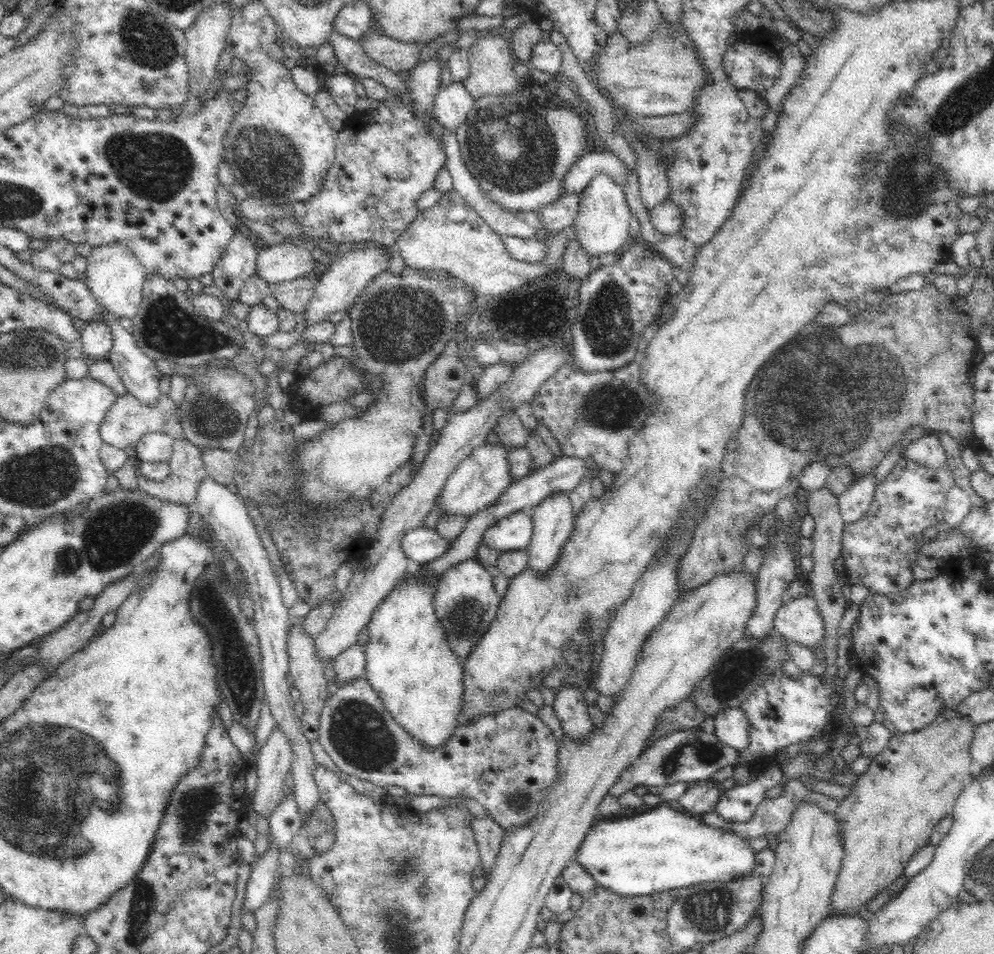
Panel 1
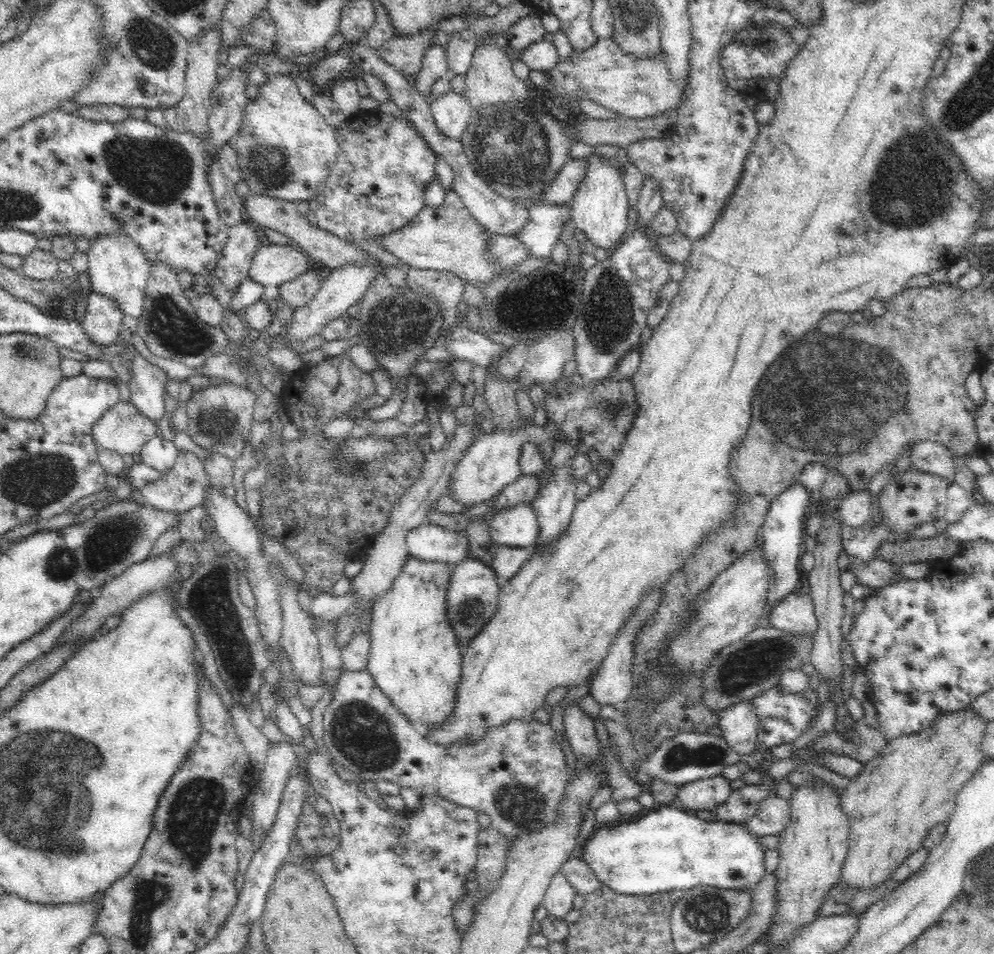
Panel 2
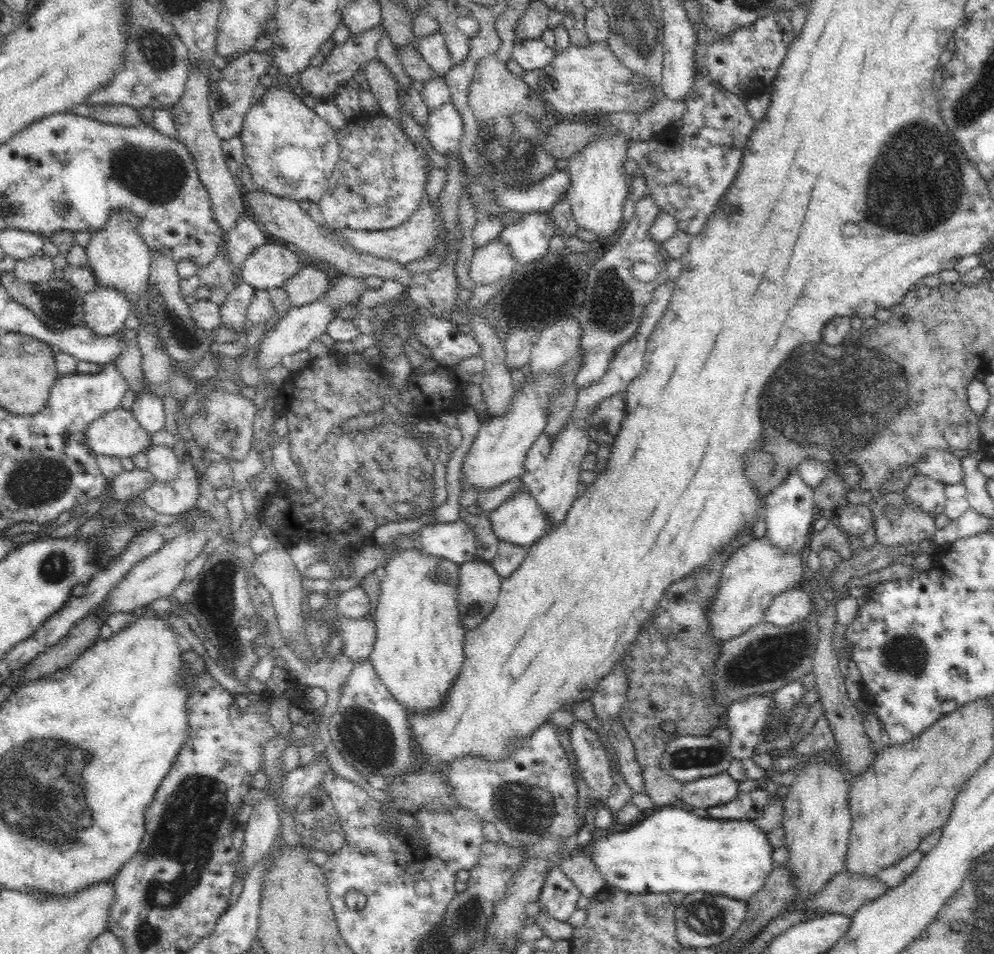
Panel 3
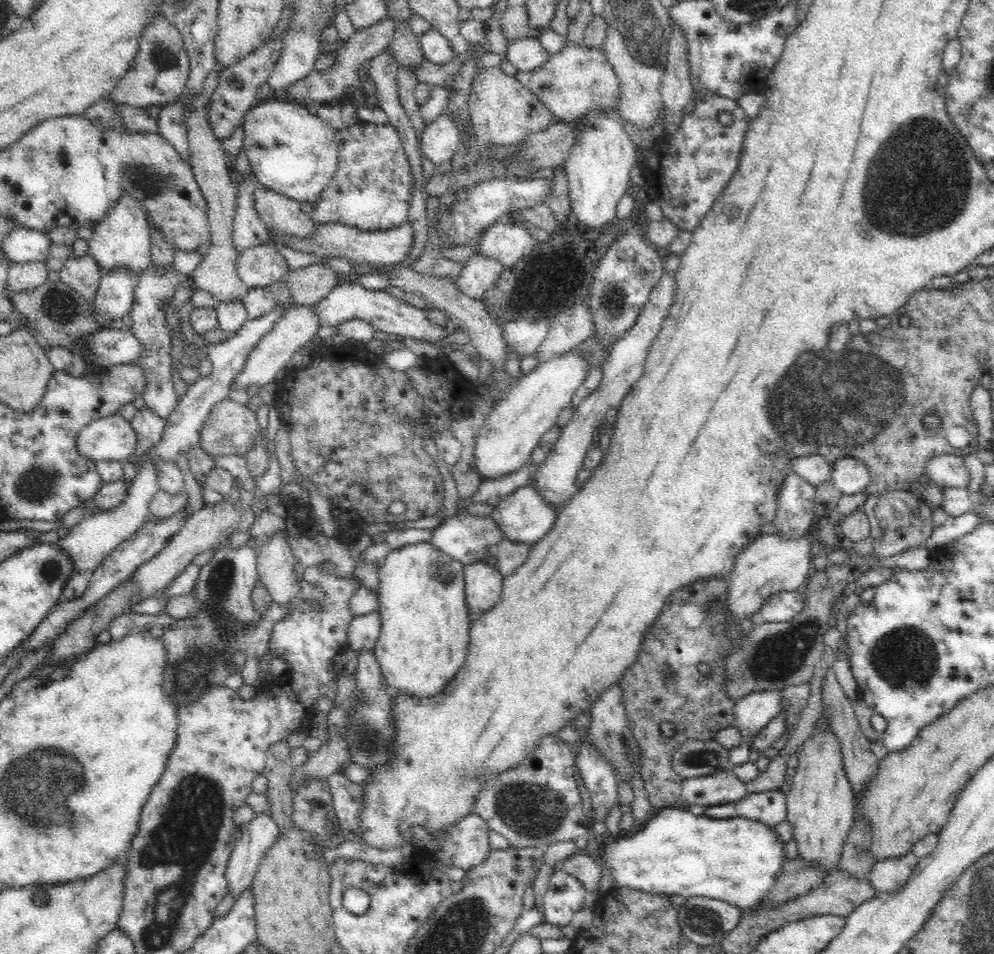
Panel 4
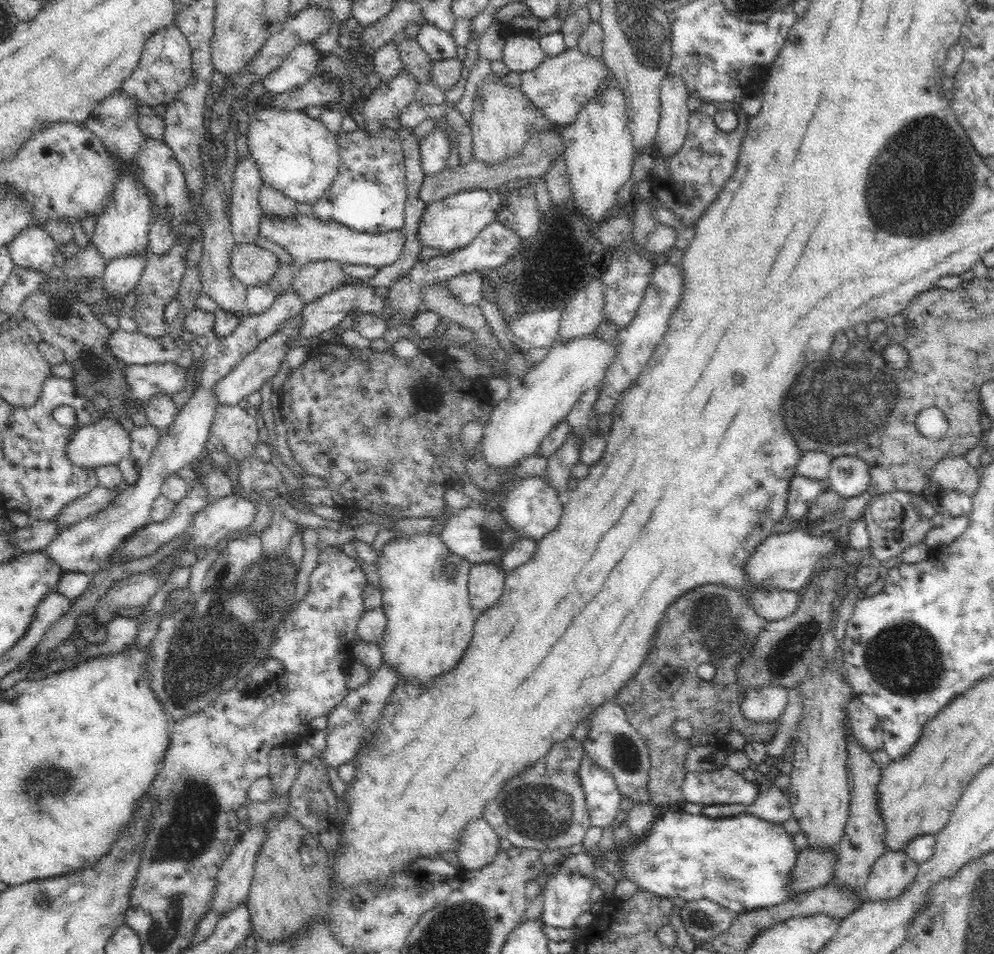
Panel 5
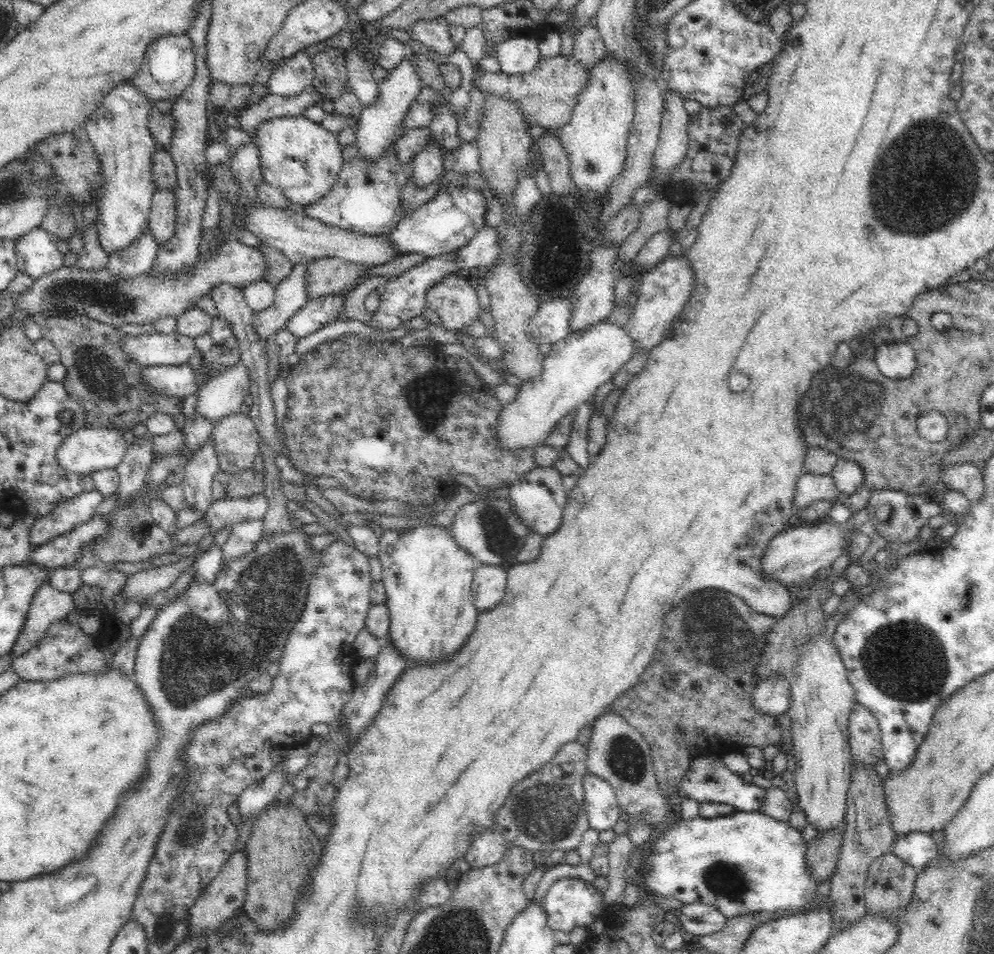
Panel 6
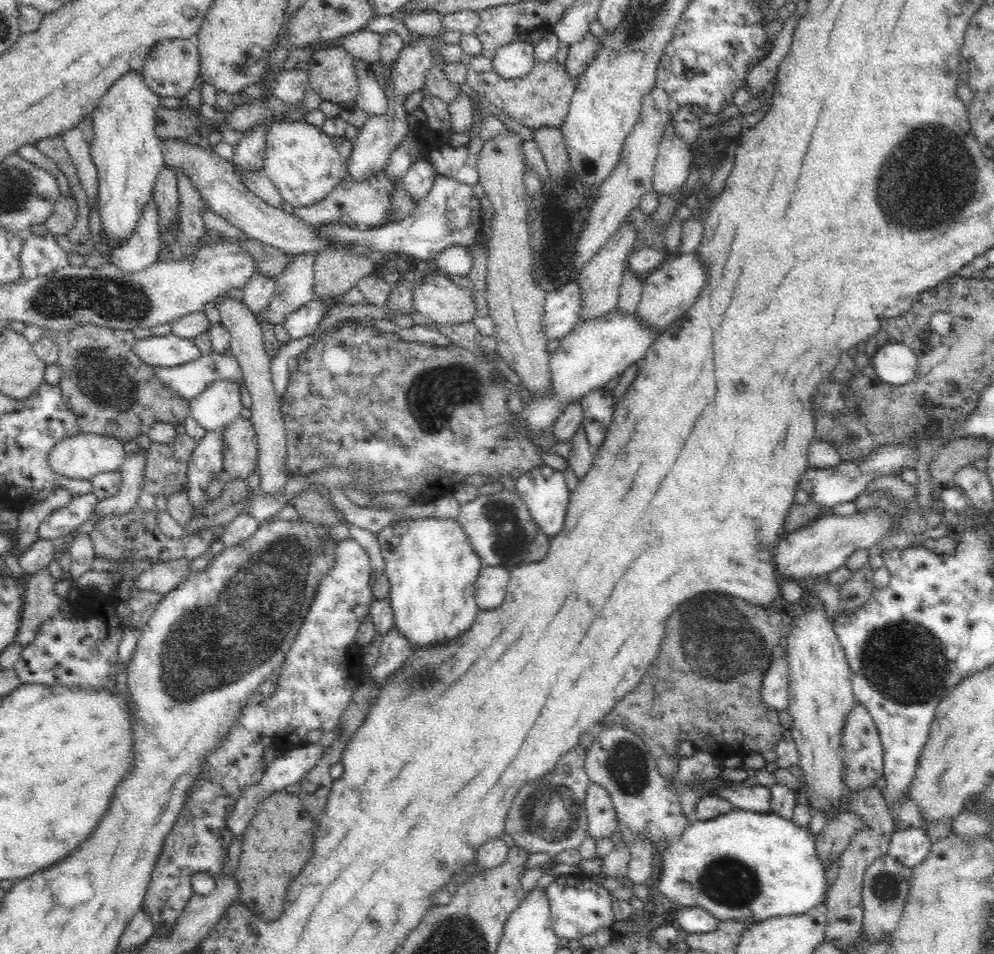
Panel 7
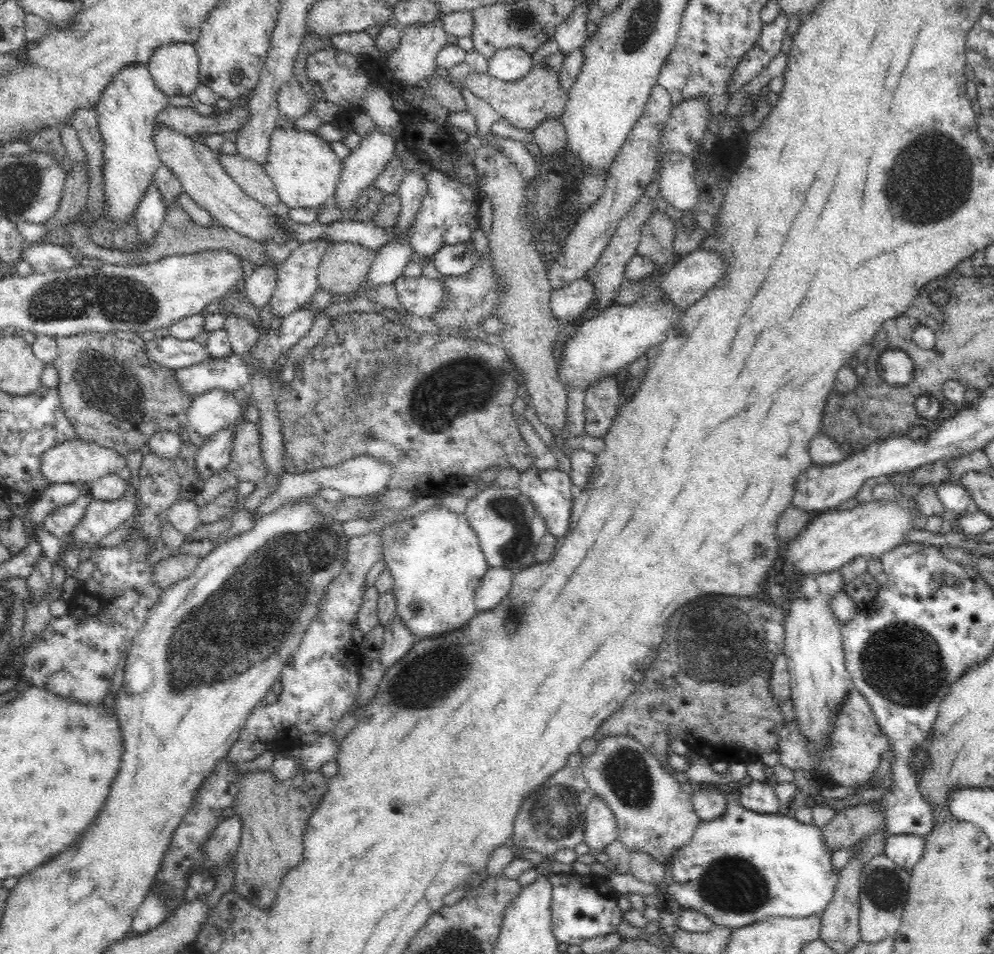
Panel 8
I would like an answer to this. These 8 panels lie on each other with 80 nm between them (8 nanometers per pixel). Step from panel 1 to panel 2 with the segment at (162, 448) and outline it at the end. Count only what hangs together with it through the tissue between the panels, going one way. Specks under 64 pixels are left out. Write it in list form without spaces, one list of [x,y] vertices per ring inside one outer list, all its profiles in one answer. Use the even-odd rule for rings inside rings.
[[[157,435],[143,444],[140,460],[154,468],[161,475],[165,475],[174,466],[179,450],[175,443],[163,440]]]

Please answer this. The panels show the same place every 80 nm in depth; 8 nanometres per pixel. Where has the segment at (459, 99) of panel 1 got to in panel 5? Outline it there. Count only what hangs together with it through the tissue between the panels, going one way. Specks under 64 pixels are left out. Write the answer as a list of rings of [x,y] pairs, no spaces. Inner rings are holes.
[[[435,128],[427,137],[419,142],[420,165],[424,178],[442,172],[447,166],[446,161],[450,156],[450,137],[446,131]]]

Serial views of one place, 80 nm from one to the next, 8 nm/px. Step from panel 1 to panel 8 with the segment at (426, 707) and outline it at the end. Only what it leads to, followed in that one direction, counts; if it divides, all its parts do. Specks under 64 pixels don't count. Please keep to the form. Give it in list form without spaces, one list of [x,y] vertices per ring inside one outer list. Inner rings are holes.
[[[435,503],[418,516],[395,521],[381,532],[385,566],[393,576],[397,615],[409,631],[414,633],[416,639],[430,638],[442,632],[456,630],[477,613],[474,601],[475,589],[482,582],[482,577],[490,565],[480,547],[480,539],[476,532],[472,531],[465,513],[456,513],[443,504]]]

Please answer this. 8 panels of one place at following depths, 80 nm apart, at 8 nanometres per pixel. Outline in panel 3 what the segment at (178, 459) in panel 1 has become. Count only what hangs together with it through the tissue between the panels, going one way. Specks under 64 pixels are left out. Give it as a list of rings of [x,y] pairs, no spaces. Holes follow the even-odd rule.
[[[188,460],[180,466],[175,481],[171,483],[153,482],[145,489],[143,500],[158,514],[174,516],[190,510],[198,498],[200,476]]]

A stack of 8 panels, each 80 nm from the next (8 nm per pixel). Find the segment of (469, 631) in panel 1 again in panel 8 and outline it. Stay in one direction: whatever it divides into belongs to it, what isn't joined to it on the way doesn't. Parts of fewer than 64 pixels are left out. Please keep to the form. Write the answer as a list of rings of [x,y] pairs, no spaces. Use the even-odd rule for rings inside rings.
[[[488,568],[475,589],[476,610],[486,611],[499,605],[511,590],[513,576],[514,572],[506,568]]]

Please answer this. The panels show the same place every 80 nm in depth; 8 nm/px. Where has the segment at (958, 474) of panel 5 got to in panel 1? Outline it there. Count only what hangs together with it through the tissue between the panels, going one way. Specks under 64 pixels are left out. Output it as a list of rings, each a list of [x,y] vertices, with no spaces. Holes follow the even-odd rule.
[[[932,434],[915,439],[907,447],[905,457],[926,468],[941,469],[948,465],[940,439]]]

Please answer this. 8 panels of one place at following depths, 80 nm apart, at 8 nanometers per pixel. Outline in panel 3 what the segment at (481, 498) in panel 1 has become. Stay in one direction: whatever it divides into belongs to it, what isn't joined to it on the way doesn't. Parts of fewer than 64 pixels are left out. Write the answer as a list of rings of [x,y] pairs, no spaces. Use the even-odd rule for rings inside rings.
[[[561,368],[556,372],[542,372],[542,374],[533,374],[532,380],[527,379],[522,382],[520,388],[515,388],[514,396],[510,400],[510,406],[506,408],[506,412],[502,416],[488,415],[488,419],[480,426],[476,433],[476,437],[471,444],[468,453],[463,459],[463,478],[469,482],[469,486],[475,486],[475,489],[488,490],[488,488],[496,488],[506,480],[512,480],[516,476],[521,476],[525,471],[525,460],[529,448],[532,443],[545,431],[547,416],[549,413],[549,404],[554,398],[563,393],[563,374]]]

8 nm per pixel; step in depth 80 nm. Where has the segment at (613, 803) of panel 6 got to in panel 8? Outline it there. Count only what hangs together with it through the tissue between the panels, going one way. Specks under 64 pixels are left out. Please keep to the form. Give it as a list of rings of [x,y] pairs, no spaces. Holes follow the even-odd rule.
[[[593,794],[592,802],[588,805],[584,817],[583,841],[594,852],[606,850],[617,838],[614,813],[598,795]]]

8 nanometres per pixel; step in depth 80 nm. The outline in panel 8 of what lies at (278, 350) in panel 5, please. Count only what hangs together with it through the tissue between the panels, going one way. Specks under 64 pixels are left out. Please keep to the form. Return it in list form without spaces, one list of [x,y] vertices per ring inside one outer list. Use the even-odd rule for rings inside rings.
[[[210,389],[195,395],[187,410],[187,419],[190,430],[197,432],[205,441],[234,424],[238,414],[240,404],[231,392]]]

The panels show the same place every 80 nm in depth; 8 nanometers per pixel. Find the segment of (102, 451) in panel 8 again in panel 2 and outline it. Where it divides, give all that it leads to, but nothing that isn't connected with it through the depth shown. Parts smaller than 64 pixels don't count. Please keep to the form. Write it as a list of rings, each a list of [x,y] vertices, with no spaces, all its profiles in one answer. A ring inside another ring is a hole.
[[[120,401],[112,408],[109,408],[101,417],[94,423],[94,426],[90,428],[92,433],[92,440],[96,443],[97,450],[108,450],[110,452],[125,454],[139,454],[143,444],[146,444],[148,440],[154,438],[158,432],[156,423],[152,423],[150,419],[144,417],[134,404],[131,402]]]

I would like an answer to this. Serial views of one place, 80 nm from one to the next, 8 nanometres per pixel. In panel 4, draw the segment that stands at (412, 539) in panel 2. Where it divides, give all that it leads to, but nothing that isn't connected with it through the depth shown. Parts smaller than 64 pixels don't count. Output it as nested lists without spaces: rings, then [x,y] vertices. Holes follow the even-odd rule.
[[[463,509],[448,517],[444,524],[438,525],[430,542],[453,560],[462,562],[466,566],[488,560],[488,548],[497,547],[502,540],[506,540],[506,537],[490,514],[472,515],[467,509]]]

